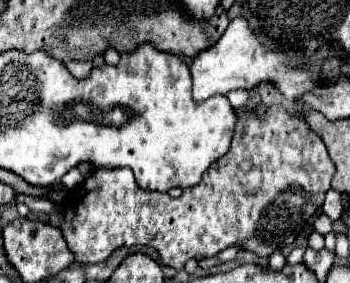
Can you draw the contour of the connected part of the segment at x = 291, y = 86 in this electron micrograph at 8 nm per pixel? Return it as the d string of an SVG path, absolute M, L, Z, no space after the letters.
M235 18L227 26L223 36L217 40L217 44L207 48L205 52L199 52L193 58L193 62L189 66L191 78L193 78L193 100L203 102L211 96L229 94L231 90L237 90L237 88L251 90L255 84L259 84L263 80L271 80L283 96L295 100L301 94L305 94L307 90L311 90L313 86L317 86L317 82L313 80L313 76L307 68L301 68L300 64L295 63L291 54L290 51L259 44L257 36L251 32L249 24L247 24L247 20Z

